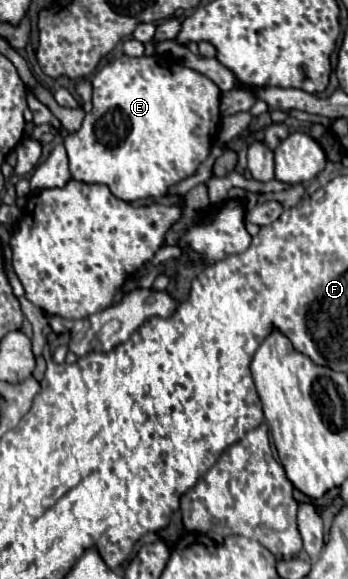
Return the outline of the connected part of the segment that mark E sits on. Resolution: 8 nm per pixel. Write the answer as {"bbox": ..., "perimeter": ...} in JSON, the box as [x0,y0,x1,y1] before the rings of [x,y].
{"bbox":[64,57,221,201],"perimeter":[[[128,57],[102,67],[92,79],[92,111],[84,117],[80,131],[64,139],[72,179],[104,183],[124,201],[160,197],[176,183],[192,177],[208,159],[214,135],[221,121],[220,89],[202,73],[162,57]]]}

